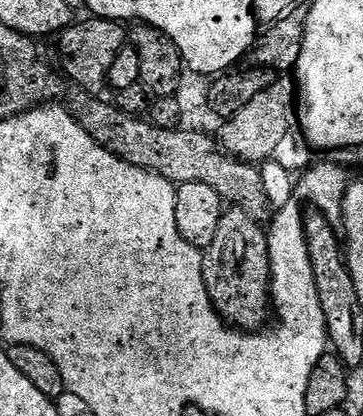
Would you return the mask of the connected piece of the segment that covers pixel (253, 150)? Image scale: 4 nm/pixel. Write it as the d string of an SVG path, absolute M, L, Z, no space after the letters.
M281 77L263 93L252 98L240 113L229 117L218 133L223 151L247 163L262 164L273 159L277 145L291 133L292 120L296 118L296 90L289 77Z

